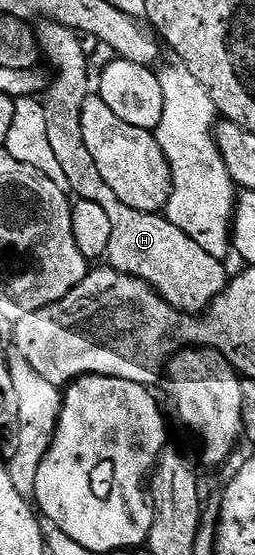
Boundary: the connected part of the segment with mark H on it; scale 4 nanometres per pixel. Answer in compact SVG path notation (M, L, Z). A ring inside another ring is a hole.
M56 21L42 22L38 28L40 29L34 30L33 36L39 42L39 52L45 61L55 68L55 77L53 73L45 90L45 96L42 98L45 107L45 128L49 131L49 143L53 147L53 155L57 155L62 169L65 170L65 179L69 179L70 192L76 198L79 196L81 200L96 205L103 212L102 220L111 229L109 247L105 254L106 264L125 275L149 283L172 307L180 309L183 313L196 315L206 313L207 307L215 302L215 298L227 290L229 272L227 273L226 267L223 266L224 262L220 258L209 255L209 251L204 251L199 244L193 243L193 239L189 239L189 235L185 235L181 227L173 227L173 223L168 221L166 216L137 211L126 203L121 203L121 199L113 195L105 179L101 179L101 171L97 171L97 163L93 163L93 155L89 155L89 147L85 147L85 135L81 135L81 107L85 107L85 99L93 89L92 78L91 81L87 78L87 53L82 45L84 42L80 34L74 33L69 27L58 25Z

